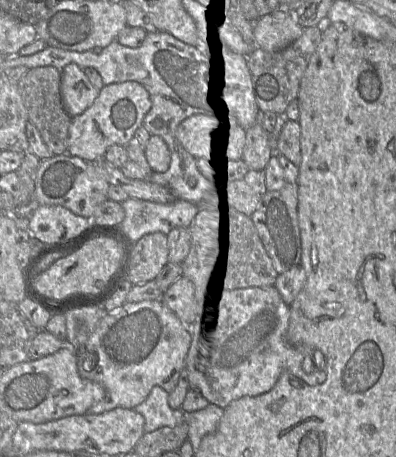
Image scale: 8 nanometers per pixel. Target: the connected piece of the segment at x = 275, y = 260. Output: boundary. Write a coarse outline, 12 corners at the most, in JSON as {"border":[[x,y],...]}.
{"border":[[298,183],[250,216],[278,275],[301,265]]}

